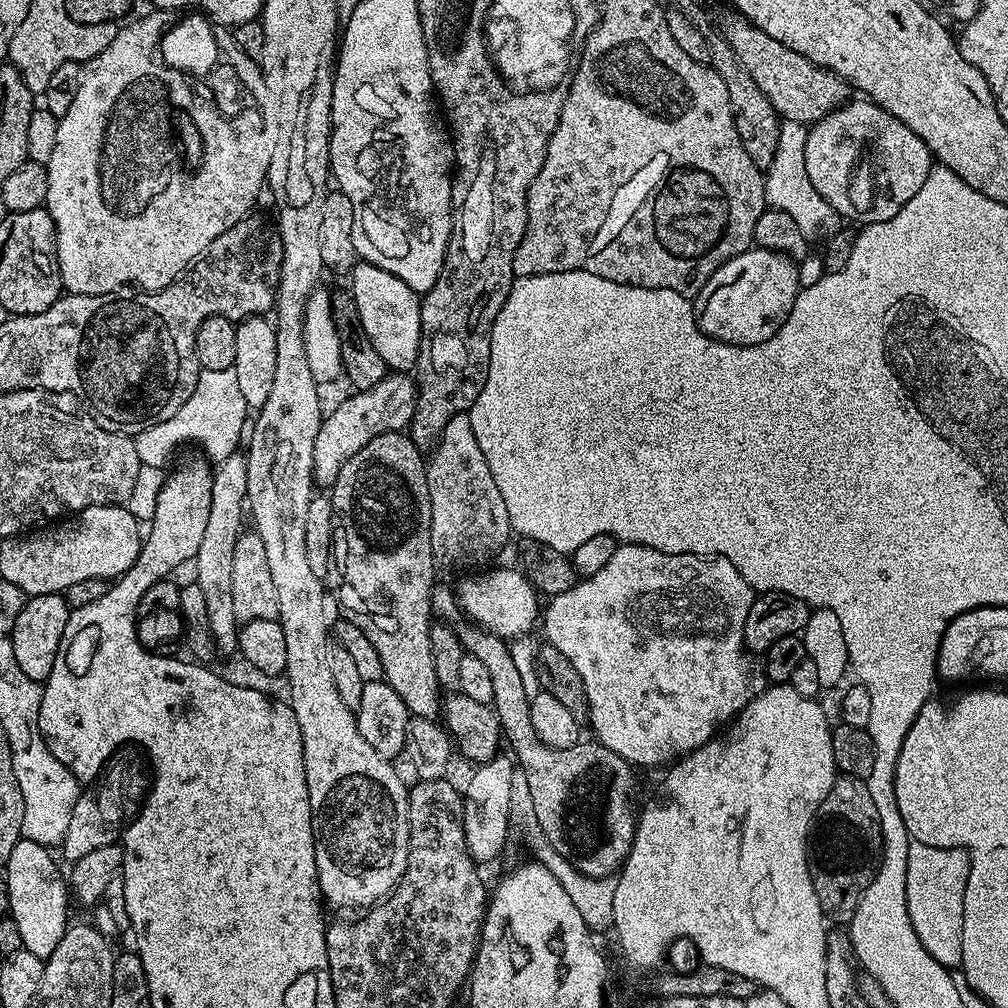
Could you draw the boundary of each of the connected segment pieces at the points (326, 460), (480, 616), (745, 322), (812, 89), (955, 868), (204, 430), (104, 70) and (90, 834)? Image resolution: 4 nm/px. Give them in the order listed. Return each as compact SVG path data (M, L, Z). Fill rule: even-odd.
M389 374L378 386L365 392L353 391L332 413L320 421L318 438L314 438L314 466L312 474L317 485L331 486L338 478L338 470L370 438L387 432L404 432L416 410L416 380L408 374Z
M515 567L490 568L465 575L456 586L461 611L485 631L503 640L516 640L527 635L540 614L539 595L524 573Z
M753 246L747 252L738 254L730 262L723 264L695 296L694 307L698 326L711 340L716 340L720 344L754 346L774 338L780 327L788 323L790 310L796 307L796 296L802 291L800 272L796 268L799 268L797 261L765 248Z
M731 14L724 20L722 35L730 42L730 50L742 62L742 70L754 78L758 90L770 98L770 106L779 116L790 122L798 122L805 126L817 124L832 115L837 108L843 108L850 99L850 85L841 80L827 68L820 68L810 58L790 50L790 46L782 46L778 38L770 38L766 30L739 14Z
M909 843L906 862L906 906L918 942L942 966L960 968L962 962L962 893L969 874L969 855L963 848L939 848Z
M233 367L226 370L203 370L194 386L194 394L190 394L190 398L182 402L178 414L166 418L166 422L158 422L158 426L150 426L136 433L134 439L138 458L141 464L146 466L164 468L167 460L175 454L179 444L184 444L187 440L200 440L201 446L204 447L203 455L209 461L225 460L241 447L242 437L249 423L248 415L250 409L242 398ZM244 423L246 423L245 428ZM240 435L242 435L241 440Z
M152 10L149 16L144 16L141 20L136 20L133 24L125 23L119 29L114 38L114 42L110 42L110 46L106 46L106 50L102 50L102 54L98 54L93 60L87 61L83 65L80 74L80 85L78 86L78 94L74 94L74 102L70 102L70 110L66 110L64 116L59 117L60 125L58 126L58 143L54 145L54 154L50 154L50 162L46 166L48 169L48 189L46 190L46 207L48 213L54 218L54 226L56 227L56 253L58 254L58 266L60 267L60 283L65 289L73 296L101 296L107 292L119 293L127 284L136 284L137 289L145 292L156 292L159 288L170 286L175 280L182 275L182 273L189 266L196 263L201 256L204 255L205 250L210 246L210 242L214 242L214 238L221 236L226 230L230 230L230 226L234 226L239 220L243 220L245 216L253 211L252 208L256 204L256 199L260 196L260 191L265 191L266 181L268 178L268 167L272 161L268 156L268 148L265 144L260 144L262 139L258 135L260 128L260 120L256 110L244 110L236 120L227 120L216 116L216 112L212 112L212 108L208 108L208 104L204 104L204 100L196 100L196 96L192 96L192 92L188 92L190 83L186 79L185 73L177 72L168 67L164 62L164 55L160 49L160 43L164 40L164 34L170 27L170 19L168 20L169 13L164 10ZM198 150L204 152L204 168L200 172L196 172L196 159L198 158Z
M136 746L119 749L74 802L74 814L70 814L70 826L66 826L62 841L68 862L75 862L85 854L99 850L101 846L117 843L130 823L129 817L124 817L124 812L131 813L145 799L149 787L150 764L145 753Z

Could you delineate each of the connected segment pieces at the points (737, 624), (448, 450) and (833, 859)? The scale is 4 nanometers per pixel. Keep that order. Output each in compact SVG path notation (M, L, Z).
M621 543L614 550L610 562L606 562L606 566L598 570L598 574L583 577L570 590L551 597L547 601L548 609L546 607L543 609L542 624L544 620L544 632L548 635L545 636L547 643L553 644L562 654L566 654L566 658L570 658L570 666L578 670L578 678L582 678L582 686L586 690L588 699L588 720L590 725L592 724L593 734L596 735L593 737L602 746L614 750L614 754L618 754L629 764L633 766L642 764L646 768L652 768L655 764L671 765L677 758L683 758L695 748L701 748L703 744L713 739L729 721L739 716L743 708L758 693L764 691L766 677L758 667L757 661L756 664L752 661L755 659L744 647L746 614L750 614L753 599L754 593L746 582L746 578L742 578L742 574L738 574L735 566L723 556L709 558L690 554L666 554L650 546Z
M466 414L450 418L427 457L426 467L432 511L430 550L437 565L441 569L453 568L459 574L491 565L491 560L507 546L508 536L513 535L512 523Z
M837 775L830 794L826 794L822 806L818 806L808 838L808 869L814 882L814 894L818 894L818 902L829 921L837 920L840 923L837 925L844 926L854 918L854 910L858 910L866 886L873 884L877 877L874 849L877 851L881 844L878 810L874 810L874 798L870 798L867 783L856 776Z

